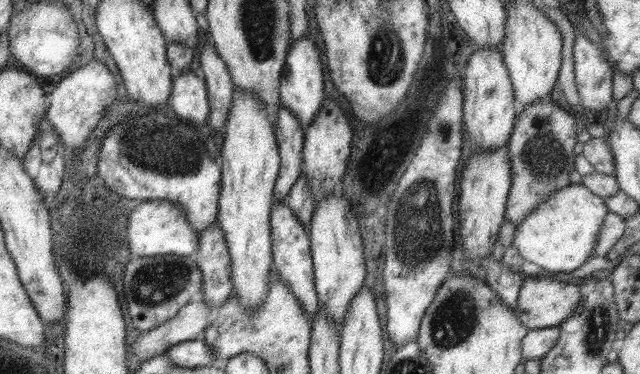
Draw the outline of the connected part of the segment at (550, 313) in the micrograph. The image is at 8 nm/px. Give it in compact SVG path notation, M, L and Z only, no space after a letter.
M551 274L526 276L522 282L517 304L513 309L520 321L530 329L556 327L576 311L580 301L578 285L564 283L552 277Z

